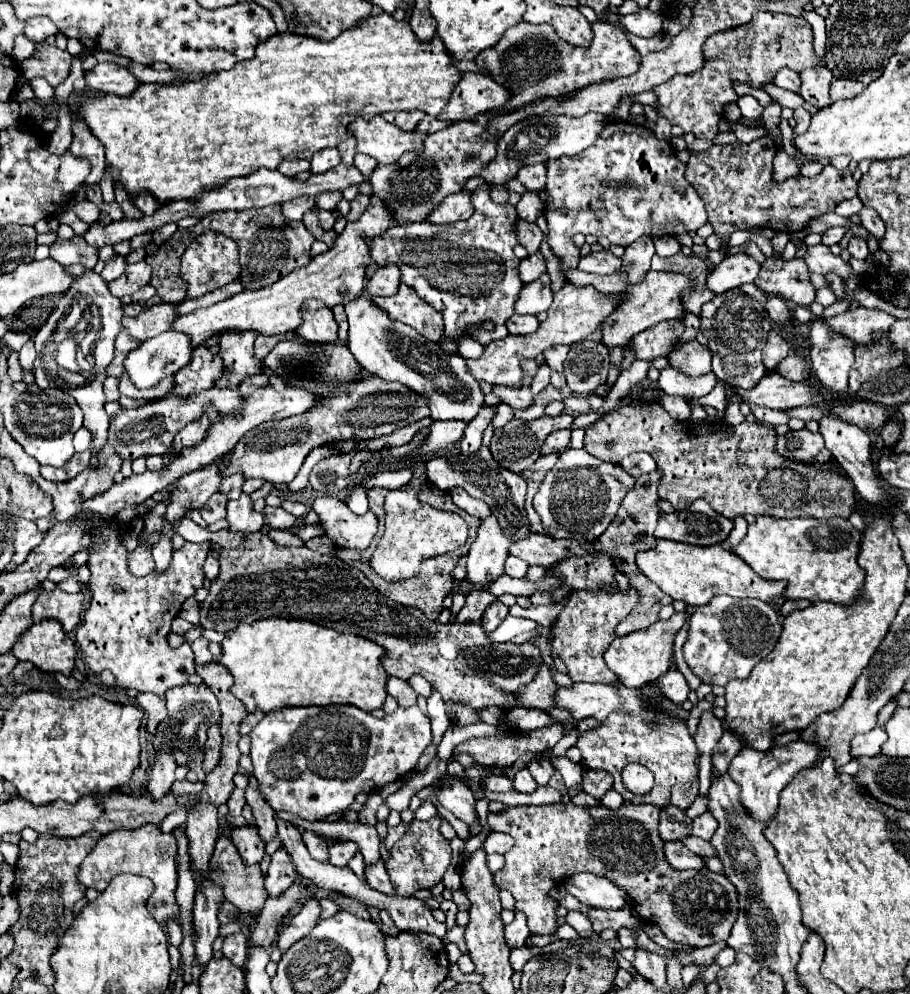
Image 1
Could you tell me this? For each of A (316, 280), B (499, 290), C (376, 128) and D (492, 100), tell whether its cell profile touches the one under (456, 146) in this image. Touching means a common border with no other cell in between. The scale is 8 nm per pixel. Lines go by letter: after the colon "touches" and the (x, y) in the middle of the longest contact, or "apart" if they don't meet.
A: touches (387, 208)
B: touches (413, 222)
C: touches (405, 153)
D: touches (470, 119)

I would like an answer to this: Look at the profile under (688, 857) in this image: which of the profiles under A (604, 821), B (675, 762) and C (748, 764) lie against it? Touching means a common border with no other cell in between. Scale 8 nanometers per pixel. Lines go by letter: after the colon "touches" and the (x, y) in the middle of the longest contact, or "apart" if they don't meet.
A: touches (673, 867)
B: apart
C: apart

